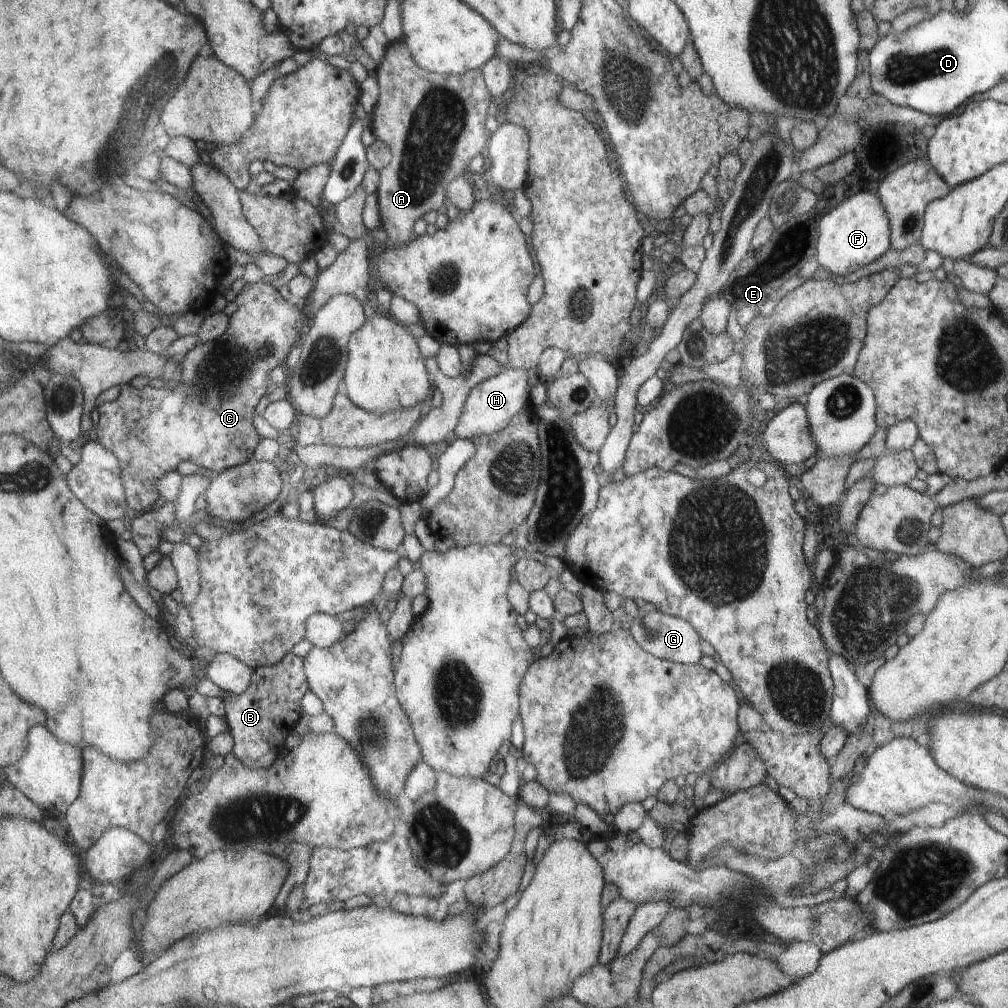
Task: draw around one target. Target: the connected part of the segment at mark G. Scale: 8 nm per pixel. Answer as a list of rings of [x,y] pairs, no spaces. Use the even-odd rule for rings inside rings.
[[[660,611],[644,612],[641,618],[635,618],[631,622],[630,632],[639,645],[647,653],[665,661],[678,664],[698,665],[703,656],[700,648],[701,635],[697,629],[682,617],[667,615]]]

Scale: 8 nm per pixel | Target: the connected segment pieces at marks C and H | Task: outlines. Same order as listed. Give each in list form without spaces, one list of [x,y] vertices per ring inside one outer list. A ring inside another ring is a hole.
[[[245,282],[242,290],[237,293],[235,301],[238,308],[229,318],[227,331],[217,339],[206,343],[206,350],[210,350],[212,360],[206,360],[208,364],[206,364],[206,368],[200,372],[200,378],[202,378],[202,380],[206,378],[206,380],[208,380],[208,382],[212,382],[212,384],[214,384],[214,382],[218,382],[218,380],[232,380],[232,382],[218,382],[218,384],[214,384],[214,386],[206,386],[204,390],[190,390],[190,394],[188,394],[184,388],[176,388],[176,390],[150,390],[150,388],[144,388],[144,390],[138,390],[131,384],[121,385],[121,391],[116,400],[106,401],[96,406],[99,412],[99,423],[96,429],[91,431],[90,434],[94,436],[96,440],[105,445],[106,448],[112,448],[112,452],[118,456],[120,469],[122,469],[122,480],[126,482],[126,492],[130,492],[130,508],[132,511],[136,510],[141,514],[143,511],[148,511],[153,508],[153,506],[157,506],[161,503],[161,498],[159,496],[158,489],[156,488],[156,481],[160,478],[160,476],[164,476],[167,472],[176,470],[178,460],[192,460],[192,462],[194,462],[194,464],[198,464],[198,466],[210,468],[213,475],[215,475],[228,470],[230,467],[235,467],[248,462],[250,458],[252,458],[252,454],[254,454],[254,450],[256,450],[258,442],[260,442],[260,436],[258,436],[258,432],[256,432],[256,428],[254,428],[254,424],[252,424],[256,404],[258,404],[258,402],[260,402],[260,398],[268,392],[268,382],[270,382],[268,372],[277,366],[280,360],[284,360],[284,358],[286,358],[286,354],[288,354],[290,346],[296,342],[296,338],[298,338],[298,326],[300,326],[300,322],[302,322],[302,315],[304,314],[300,312],[299,306],[292,305],[291,302],[286,302],[286,300],[284,300],[284,298],[282,298],[282,296],[280,296],[280,294],[278,294],[272,286],[270,286],[270,284],[263,282]],[[228,344],[232,344],[234,348],[232,348],[232,350],[228,350]]]
[[[522,369],[504,370],[504,372],[481,382],[469,392],[462,416],[457,424],[456,438],[473,439],[500,432],[503,428],[508,427],[510,422],[526,406],[528,390],[530,389],[531,382],[528,382],[526,371]]]

